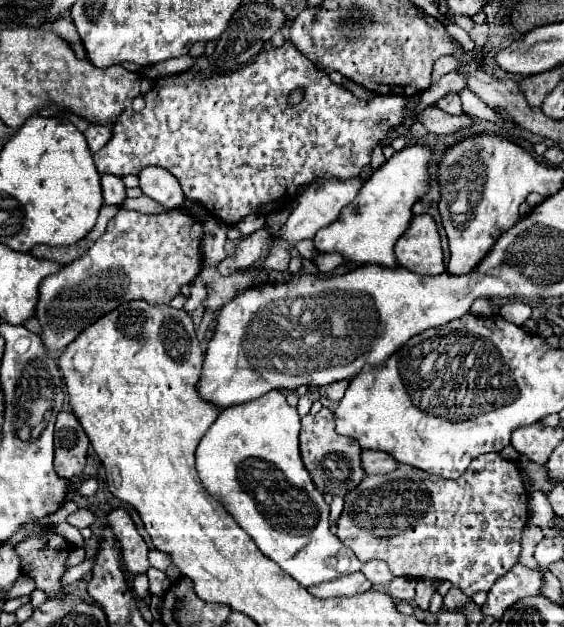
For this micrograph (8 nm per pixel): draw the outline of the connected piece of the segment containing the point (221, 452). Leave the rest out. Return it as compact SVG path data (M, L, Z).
M270 391L250 403L228 407L220 413L196 449L196 469L204 488L226 505L242 529L254 539L258 549L288 571L300 585L310 587L360 571L362 561L358 561L354 551L342 545L334 533L330 533L330 507L302 465L298 433L300 415L296 407L286 403L282 391Z

